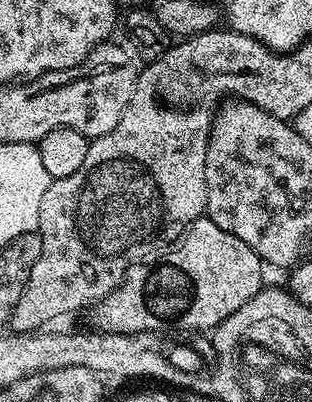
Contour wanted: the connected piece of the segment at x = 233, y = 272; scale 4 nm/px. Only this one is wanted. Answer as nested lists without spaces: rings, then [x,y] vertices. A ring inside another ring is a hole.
[[[200,219],[192,222],[185,236],[177,241],[176,249],[178,253],[171,258],[170,264],[154,264],[158,262],[147,262],[144,264],[131,264],[130,269],[126,271],[126,277],[118,283],[118,288],[112,290],[104,299],[98,301],[96,311],[98,311],[97,327],[103,332],[159,332],[165,334],[178,334],[176,332],[202,332],[213,330],[227,320],[232,314],[236,314],[236,310],[240,310],[240,306],[244,306],[244,302],[248,302],[254,295],[261,292],[264,287],[262,281],[262,268],[264,262],[252,250],[252,246],[244,246],[244,242],[240,242],[240,238],[236,238],[236,234],[228,234],[228,230],[220,230],[220,226],[216,226],[216,222],[208,219]]]

